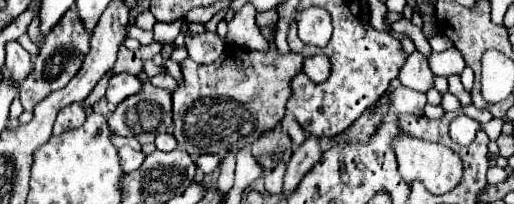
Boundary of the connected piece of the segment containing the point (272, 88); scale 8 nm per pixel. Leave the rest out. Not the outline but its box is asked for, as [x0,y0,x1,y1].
[173,28,303,160]

